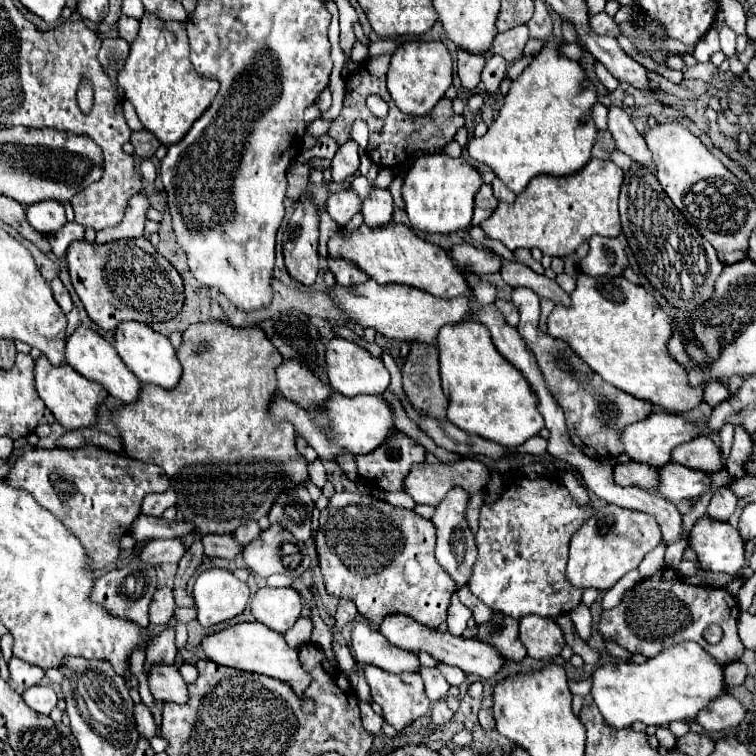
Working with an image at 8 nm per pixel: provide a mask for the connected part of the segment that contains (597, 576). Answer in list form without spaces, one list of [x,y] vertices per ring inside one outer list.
[[[606,504],[572,536],[566,580],[574,588],[582,588],[582,590],[594,588],[598,592],[606,592],[624,574],[638,568],[642,558],[650,550],[654,550],[660,544],[660,540],[662,540],[660,526],[650,514]]]

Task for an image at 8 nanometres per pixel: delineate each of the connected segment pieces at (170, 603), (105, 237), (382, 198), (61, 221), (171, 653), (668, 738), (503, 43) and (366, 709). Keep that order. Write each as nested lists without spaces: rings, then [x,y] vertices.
[[[158,588],[150,602],[150,624],[152,626],[164,626],[170,624],[174,616],[174,596],[170,588]]]
[[[138,192],[130,198],[126,214],[122,222],[114,228],[104,228],[96,234],[96,242],[104,244],[110,240],[122,240],[122,238],[140,238],[144,236],[144,224],[146,224],[146,212],[150,210],[150,200],[144,192]]]
[[[376,188],[370,198],[362,204],[362,214],[364,222],[368,226],[378,226],[378,224],[388,224],[392,222],[392,196],[386,188]]]
[[[44,200],[26,208],[28,224],[40,234],[54,234],[66,224],[64,206],[58,200]]]
[[[174,626],[162,630],[158,636],[152,638],[152,642],[148,644],[146,650],[146,664],[144,664],[144,672],[148,674],[152,664],[174,664],[176,658],[176,630]]]
[[[658,728],[658,730],[656,730],[656,738],[658,738],[660,746],[664,746],[666,750],[674,750],[676,738],[674,738],[674,734],[672,734],[668,728]]]
[[[526,26],[512,28],[510,32],[502,32],[494,38],[494,44],[488,50],[488,56],[500,54],[506,58],[508,64],[512,64],[522,54],[522,48],[526,42],[528,42],[528,28]]]
[[[360,704],[360,712],[362,712],[362,722],[364,722],[366,732],[370,732],[370,734],[374,734],[374,736],[382,734],[382,724],[384,724],[382,716],[376,714],[376,712],[370,708],[370,704]]]

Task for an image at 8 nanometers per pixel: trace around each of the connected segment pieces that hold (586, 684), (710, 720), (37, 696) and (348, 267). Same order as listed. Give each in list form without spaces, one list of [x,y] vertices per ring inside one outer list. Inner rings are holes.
[[[590,677],[580,682],[576,682],[571,679],[568,680],[568,686],[571,693],[582,698],[590,693],[591,685],[592,679]]]
[[[722,694],[714,704],[708,704],[702,712],[698,712],[696,722],[706,730],[706,732],[716,732],[724,728],[738,726],[746,714],[744,704],[736,700],[732,694]]]
[[[32,686],[32,688],[28,688],[28,690],[22,694],[22,698],[26,700],[26,704],[28,704],[32,710],[36,710],[36,712],[40,712],[40,714],[50,714],[52,708],[54,708],[56,702],[58,702],[56,692],[54,692],[52,686]]]
[[[328,256],[328,268],[334,272],[336,282],[342,286],[354,286],[354,284],[362,284],[368,280],[368,276],[356,264],[350,264],[350,260]]]

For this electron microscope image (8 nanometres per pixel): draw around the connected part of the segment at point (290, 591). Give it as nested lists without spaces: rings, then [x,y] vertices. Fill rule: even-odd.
[[[260,588],[250,604],[252,616],[274,632],[286,632],[302,612],[302,598],[294,588]]]

